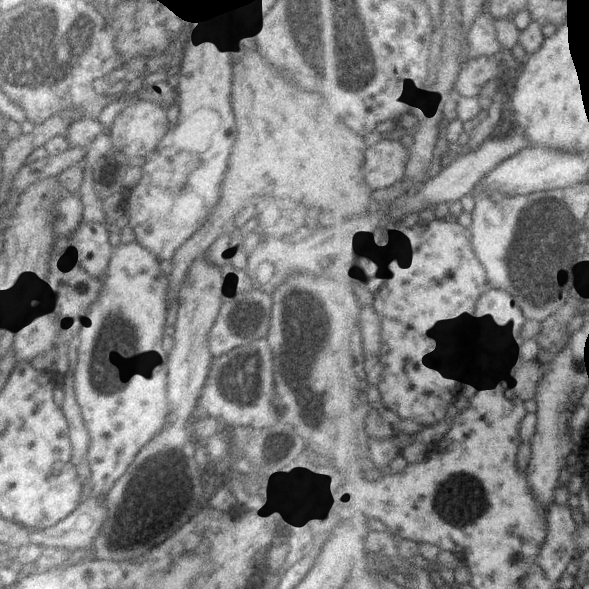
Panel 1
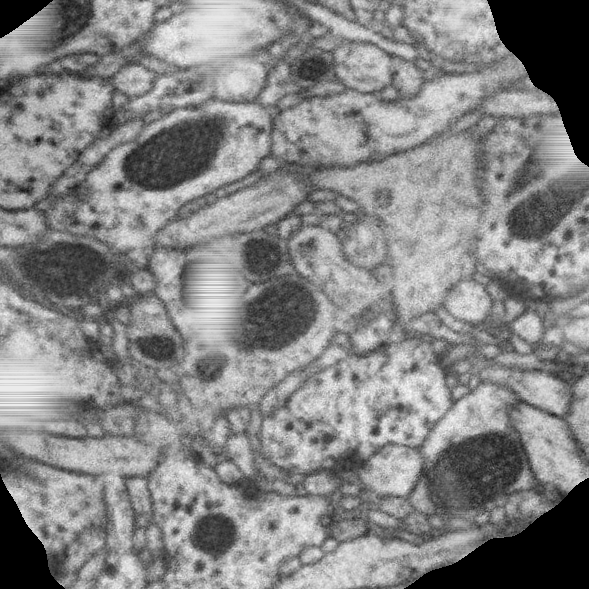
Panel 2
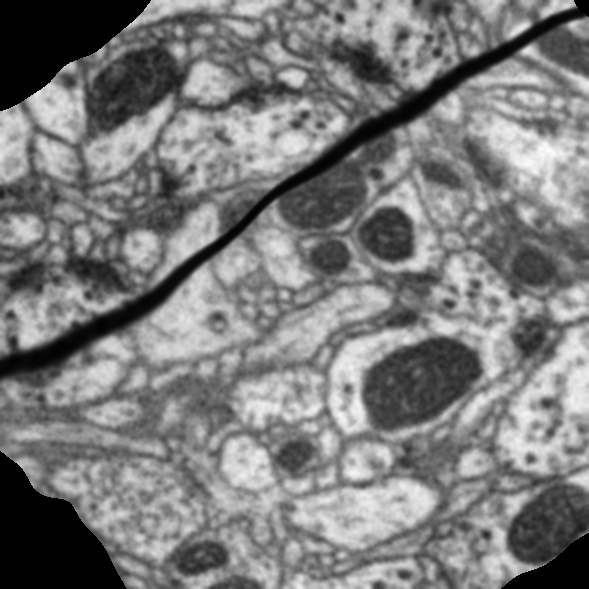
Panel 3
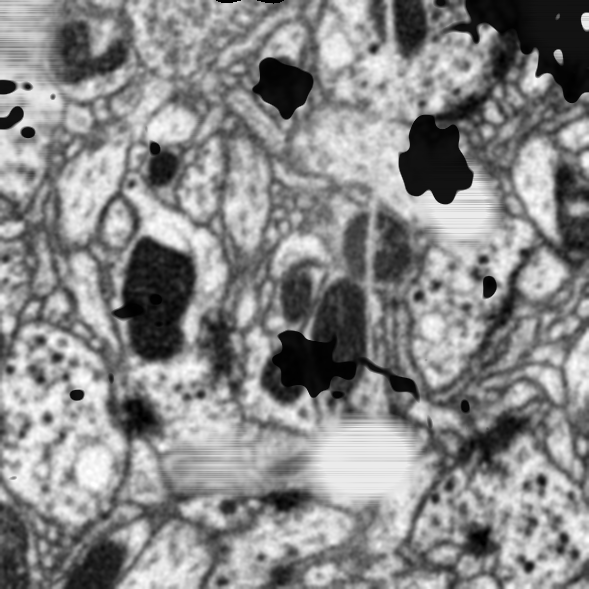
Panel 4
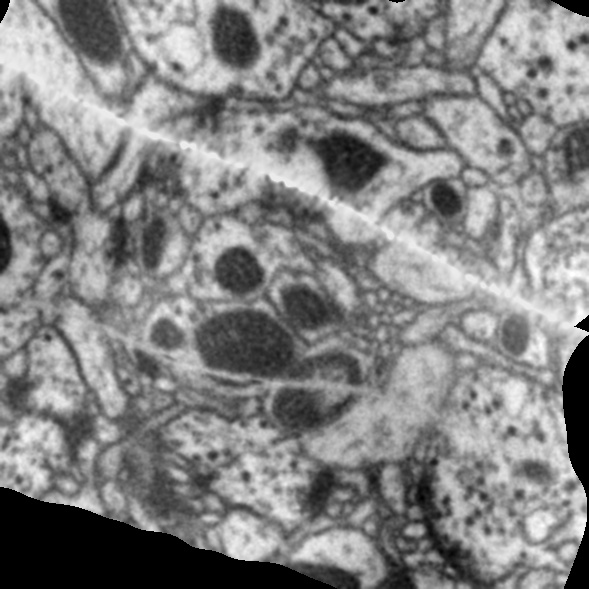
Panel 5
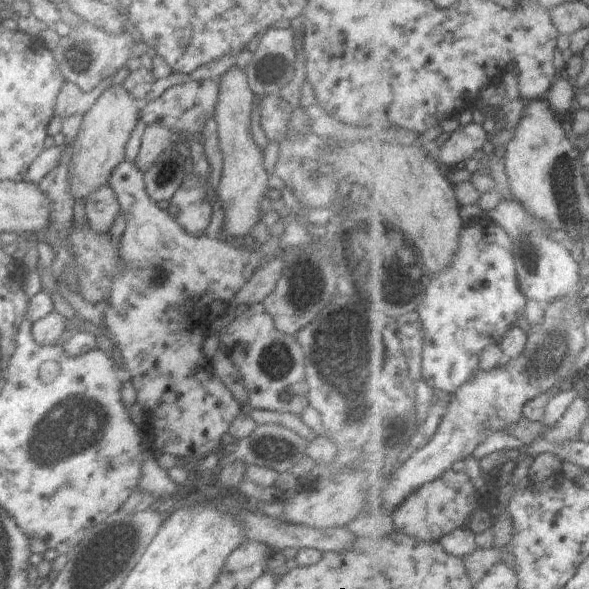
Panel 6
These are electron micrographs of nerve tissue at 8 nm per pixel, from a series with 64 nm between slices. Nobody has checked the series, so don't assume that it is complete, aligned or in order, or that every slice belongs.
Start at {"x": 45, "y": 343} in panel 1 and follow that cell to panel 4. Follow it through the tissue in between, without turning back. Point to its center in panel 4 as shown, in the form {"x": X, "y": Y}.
{"x": 58, "y": 305}

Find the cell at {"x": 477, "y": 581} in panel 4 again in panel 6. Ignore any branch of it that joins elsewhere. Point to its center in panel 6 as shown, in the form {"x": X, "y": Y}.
{"x": 502, "y": 585}

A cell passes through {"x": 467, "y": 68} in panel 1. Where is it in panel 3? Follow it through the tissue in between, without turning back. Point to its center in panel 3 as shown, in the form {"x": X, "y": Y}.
{"x": 12, "y": 229}

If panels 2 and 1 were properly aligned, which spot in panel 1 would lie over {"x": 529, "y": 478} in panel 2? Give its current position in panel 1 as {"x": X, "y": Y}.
{"x": 576, "y": 199}

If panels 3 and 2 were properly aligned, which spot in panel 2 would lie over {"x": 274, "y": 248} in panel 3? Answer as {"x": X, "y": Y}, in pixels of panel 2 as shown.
{"x": 323, "y": 268}

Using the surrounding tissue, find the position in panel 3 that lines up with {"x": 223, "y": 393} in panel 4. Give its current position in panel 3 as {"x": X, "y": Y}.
{"x": 440, "y": 284}

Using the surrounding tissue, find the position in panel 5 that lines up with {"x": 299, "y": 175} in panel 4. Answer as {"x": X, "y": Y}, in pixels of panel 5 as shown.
{"x": 409, "y": 324}

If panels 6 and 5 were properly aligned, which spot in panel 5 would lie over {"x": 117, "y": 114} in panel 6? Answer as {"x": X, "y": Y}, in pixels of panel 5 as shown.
{"x": 514, "y": 168}

